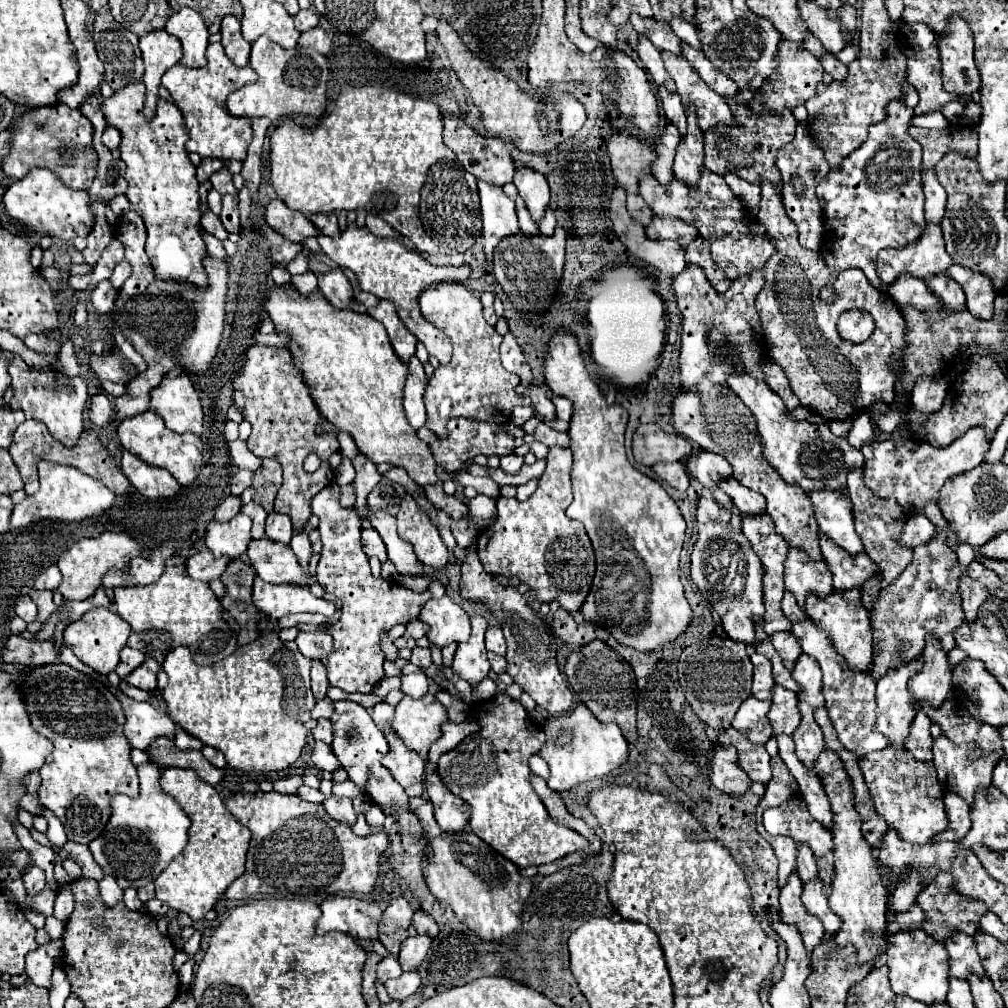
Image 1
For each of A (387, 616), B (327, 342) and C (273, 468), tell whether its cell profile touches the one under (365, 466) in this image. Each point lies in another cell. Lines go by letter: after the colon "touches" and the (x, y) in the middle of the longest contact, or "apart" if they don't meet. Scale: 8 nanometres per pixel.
A: touches (357, 515)
B: touches (367, 458)
C: apart

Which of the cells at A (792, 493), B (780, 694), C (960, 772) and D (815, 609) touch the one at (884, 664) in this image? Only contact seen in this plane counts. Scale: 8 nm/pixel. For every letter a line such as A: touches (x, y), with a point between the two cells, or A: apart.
A: apart
B: apart
C: apart
D: touches (872, 641)

